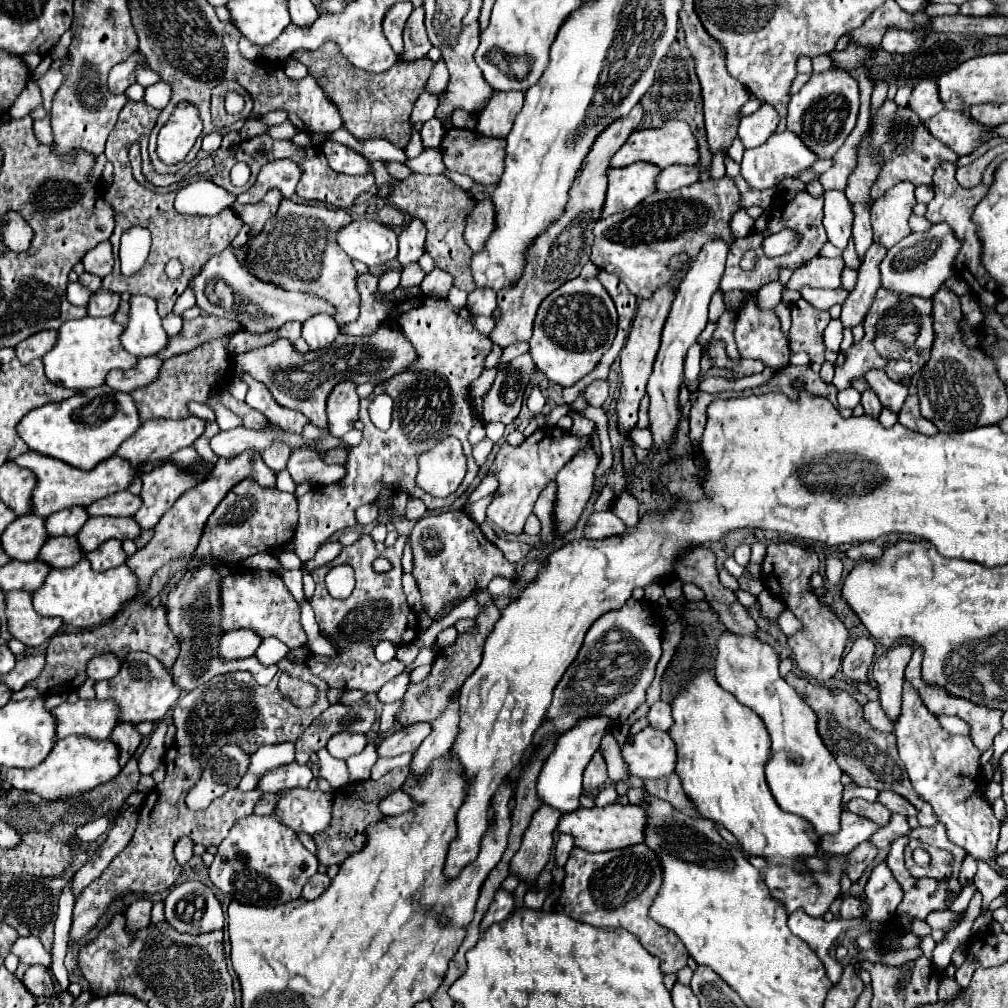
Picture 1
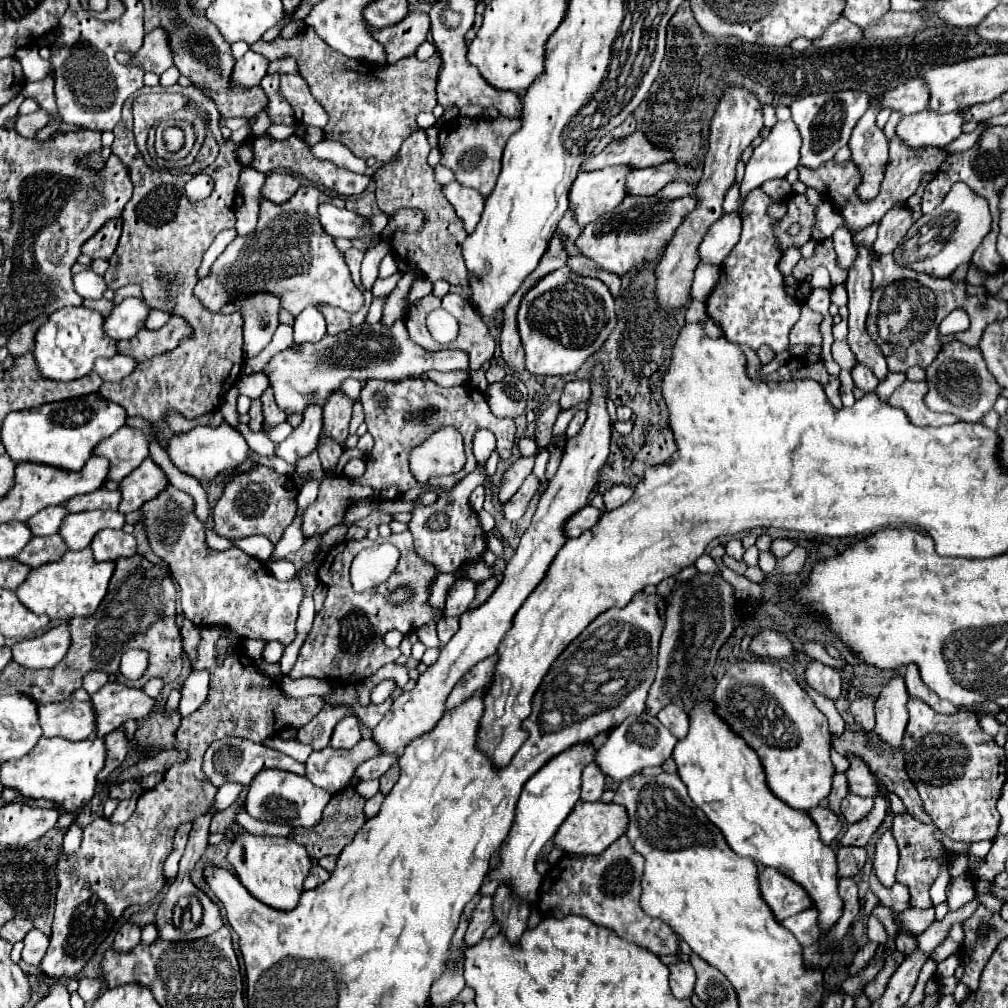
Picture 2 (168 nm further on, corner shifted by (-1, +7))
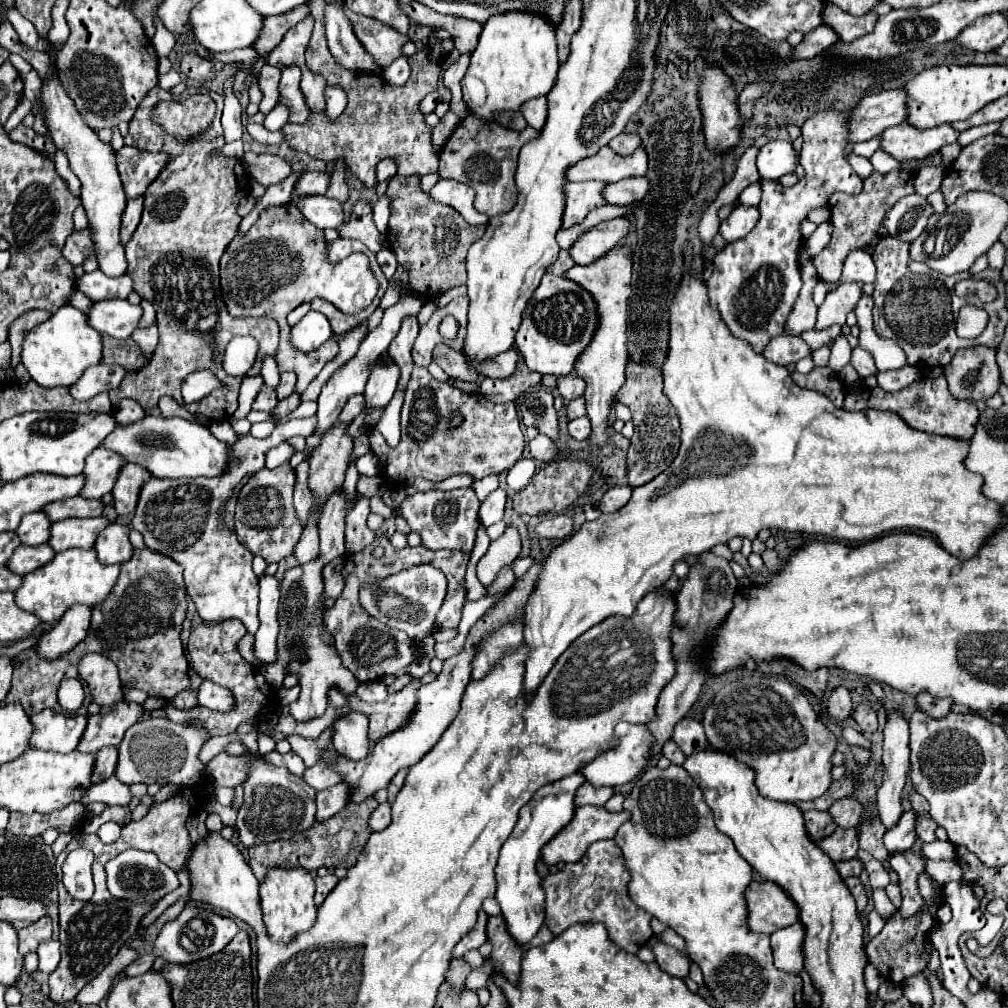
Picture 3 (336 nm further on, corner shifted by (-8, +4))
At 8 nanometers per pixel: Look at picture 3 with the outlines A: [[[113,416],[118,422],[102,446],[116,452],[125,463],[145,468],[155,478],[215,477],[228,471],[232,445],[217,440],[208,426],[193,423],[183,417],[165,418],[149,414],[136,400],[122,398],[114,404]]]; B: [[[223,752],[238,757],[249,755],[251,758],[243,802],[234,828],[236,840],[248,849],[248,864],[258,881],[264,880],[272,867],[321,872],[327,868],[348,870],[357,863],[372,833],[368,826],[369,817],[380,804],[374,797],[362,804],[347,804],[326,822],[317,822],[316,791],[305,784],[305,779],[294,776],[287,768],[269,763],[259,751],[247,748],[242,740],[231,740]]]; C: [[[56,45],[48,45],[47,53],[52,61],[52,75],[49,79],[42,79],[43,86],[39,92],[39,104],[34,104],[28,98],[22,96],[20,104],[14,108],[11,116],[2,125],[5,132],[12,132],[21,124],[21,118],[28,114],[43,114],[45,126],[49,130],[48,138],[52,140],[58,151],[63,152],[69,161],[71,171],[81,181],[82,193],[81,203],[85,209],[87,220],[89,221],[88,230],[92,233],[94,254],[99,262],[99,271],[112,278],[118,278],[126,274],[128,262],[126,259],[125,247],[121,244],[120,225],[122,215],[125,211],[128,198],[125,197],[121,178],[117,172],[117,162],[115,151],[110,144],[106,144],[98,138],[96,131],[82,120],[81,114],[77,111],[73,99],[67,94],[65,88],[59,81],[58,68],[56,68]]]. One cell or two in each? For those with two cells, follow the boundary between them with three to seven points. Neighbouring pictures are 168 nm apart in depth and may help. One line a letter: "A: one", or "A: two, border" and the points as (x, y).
A: two, border (146, 412), (143, 417), (135, 421), (118, 423)
B: two, border (316, 821), (288, 838), (276, 839), (272, 842), (261, 843), (247, 848)
C: one

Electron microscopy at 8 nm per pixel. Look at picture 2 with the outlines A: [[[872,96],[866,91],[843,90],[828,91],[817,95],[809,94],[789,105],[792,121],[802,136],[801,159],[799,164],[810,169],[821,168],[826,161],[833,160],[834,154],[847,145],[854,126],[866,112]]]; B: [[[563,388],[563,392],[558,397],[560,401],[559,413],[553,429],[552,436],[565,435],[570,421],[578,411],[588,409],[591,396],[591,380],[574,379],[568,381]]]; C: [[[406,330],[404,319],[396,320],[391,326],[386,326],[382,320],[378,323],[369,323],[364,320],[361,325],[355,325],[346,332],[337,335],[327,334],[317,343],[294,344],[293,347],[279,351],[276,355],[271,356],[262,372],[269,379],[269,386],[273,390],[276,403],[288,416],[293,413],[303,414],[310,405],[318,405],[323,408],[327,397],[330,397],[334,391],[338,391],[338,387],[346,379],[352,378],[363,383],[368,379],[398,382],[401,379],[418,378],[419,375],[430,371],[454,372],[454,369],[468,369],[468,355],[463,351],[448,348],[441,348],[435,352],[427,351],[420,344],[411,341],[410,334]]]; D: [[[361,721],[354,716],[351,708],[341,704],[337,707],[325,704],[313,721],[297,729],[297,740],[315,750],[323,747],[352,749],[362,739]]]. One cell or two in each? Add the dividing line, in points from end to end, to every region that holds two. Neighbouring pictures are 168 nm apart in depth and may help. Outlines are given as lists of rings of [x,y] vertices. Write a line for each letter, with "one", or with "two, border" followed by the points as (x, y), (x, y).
A: one
B: two, border (588, 401), (583, 400), (561, 411)
C: one
D: two, border (353, 716), (344, 716), (335, 725), (329, 738), (329, 745)

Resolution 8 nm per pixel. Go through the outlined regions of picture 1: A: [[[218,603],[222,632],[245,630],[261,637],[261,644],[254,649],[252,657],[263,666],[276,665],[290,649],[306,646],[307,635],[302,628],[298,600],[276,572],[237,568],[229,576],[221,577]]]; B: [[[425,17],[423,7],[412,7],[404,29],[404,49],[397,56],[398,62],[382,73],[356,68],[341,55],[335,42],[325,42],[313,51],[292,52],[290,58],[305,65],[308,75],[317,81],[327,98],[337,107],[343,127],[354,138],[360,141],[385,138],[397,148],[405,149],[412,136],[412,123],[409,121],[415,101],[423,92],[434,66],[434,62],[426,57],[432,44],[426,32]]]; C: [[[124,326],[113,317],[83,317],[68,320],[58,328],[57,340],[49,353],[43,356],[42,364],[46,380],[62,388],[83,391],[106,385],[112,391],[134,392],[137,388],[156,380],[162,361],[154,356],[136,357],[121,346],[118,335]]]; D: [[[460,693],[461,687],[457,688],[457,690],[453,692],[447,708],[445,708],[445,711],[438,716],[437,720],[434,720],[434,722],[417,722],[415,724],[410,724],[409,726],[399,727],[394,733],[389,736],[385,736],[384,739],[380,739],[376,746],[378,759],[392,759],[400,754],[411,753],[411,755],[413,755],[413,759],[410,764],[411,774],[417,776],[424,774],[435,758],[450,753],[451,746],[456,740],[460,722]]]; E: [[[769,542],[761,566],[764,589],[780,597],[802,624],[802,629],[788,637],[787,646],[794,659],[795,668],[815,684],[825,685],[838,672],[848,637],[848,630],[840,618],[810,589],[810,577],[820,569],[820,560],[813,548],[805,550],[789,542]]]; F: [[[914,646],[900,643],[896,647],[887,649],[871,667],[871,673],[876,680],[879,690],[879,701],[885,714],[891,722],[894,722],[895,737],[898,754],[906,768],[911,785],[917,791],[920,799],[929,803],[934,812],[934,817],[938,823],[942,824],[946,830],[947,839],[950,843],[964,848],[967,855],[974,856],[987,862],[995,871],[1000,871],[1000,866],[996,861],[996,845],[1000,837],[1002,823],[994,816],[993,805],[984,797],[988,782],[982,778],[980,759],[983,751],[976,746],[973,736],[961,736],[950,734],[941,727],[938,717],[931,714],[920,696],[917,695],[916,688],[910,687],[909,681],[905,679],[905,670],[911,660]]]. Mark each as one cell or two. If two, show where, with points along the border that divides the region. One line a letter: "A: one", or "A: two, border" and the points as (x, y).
A: two, border (262, 639), (267, 636), (273, 636), (290, 648)
B: two, border (425, 57), (407, 62), (398, 61)
C: two, border (138, 357), (131, 367), (123, 370), (111, 369), (104, 377), (104, 384)
D: two, border (430, 723), (431, 729), (429, 733), (419, 744), (413, 755)
E: one
F: two, border (905, 680), (901, 693), (900, 713), (895, 723)

